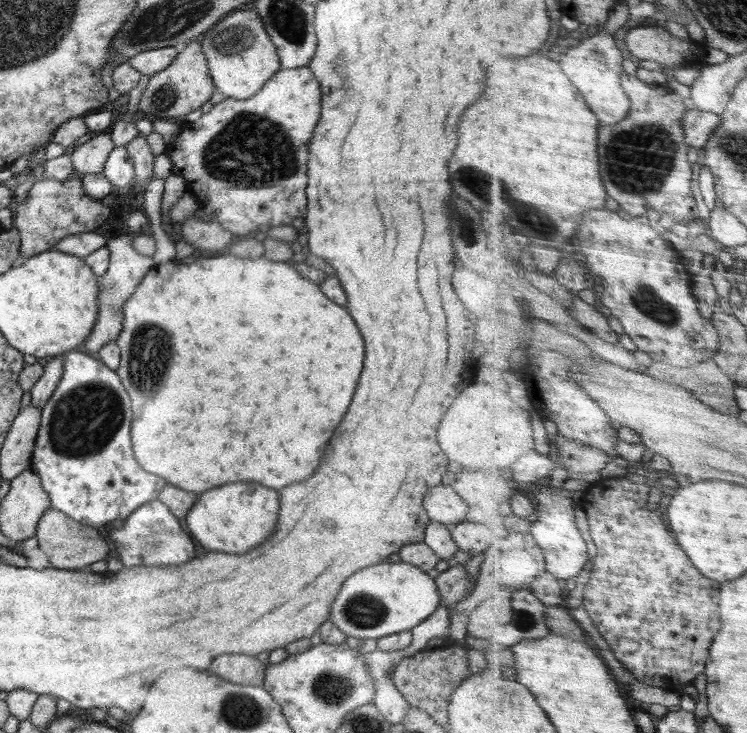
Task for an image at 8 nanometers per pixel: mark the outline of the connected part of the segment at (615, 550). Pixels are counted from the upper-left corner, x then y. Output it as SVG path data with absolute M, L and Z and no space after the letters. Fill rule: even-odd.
M626 476L601 477L579 501L592 524L593 541L600 548L592 578L586 586L584 608L594 618L596 628L608 640L618 660L622 660L638 680L668 692L683 692L706 670L712 644L704 642L714 642L710 622L712 616L718 614L722 584L706 578L692 560L686 558L676 534L664 524L662 516L650 510L651 487L648 482L637 484Z

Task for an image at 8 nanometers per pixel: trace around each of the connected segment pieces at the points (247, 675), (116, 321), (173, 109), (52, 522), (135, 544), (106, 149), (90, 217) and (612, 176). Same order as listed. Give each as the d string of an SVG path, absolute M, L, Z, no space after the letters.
M220 654L212 660L210 670L234 684L262 687L267 664L268 661L260 661L256 655Z
M118 233L112 238L106 240L106 247L109 250L109 265L106 273L99 279L100 292L98 295L99 306L96 324L92 327L92 331L88 335L88 340L84 341L84 348L89 350L91 355L98 352L104 344L108 344L108 340L116 340L118 334L122 332L122 322L124 322L124 311L122 308L128 302L128 298L134 294L136 286L140 284L144 275L152 266L154 266L153 256L142 256L134 250L132 246L132 236L129 234Z
M190 42L180 47L179 54L166 69L150 75L148 86L138 102L138 115L150 119L178 120L179 117L202 108L204 103L211 100L216 91L213 83L201 44Z
M48 508L36 528L37 547L49 558L50 567L59 570L87 570L94 562L103 561L110 555L105 538L96 530L81 526L58 509Z
M158 498L140 506L128 519L108 528L108 538L116 545L116 556L124 566L174 566L194 558L200 552L192 543L189 532L180 526L178 518Z
M93 134L91 140L78 143L69 151L73 168L82 174L103 174L114 147L110 134Z
M43 176L26 194L13 217L13 226L20 235L20 254L26 254L26 258L55 248L66 235L94 231L112 214L112 206L86 195L80 179L56 180Z
M624 73L623 78L624 88L631 98L632 112L622 124L600 128L600 164L604 164L604 184L608 184L610 196L614 196L632 217L646 216L648 208L652 208L660 216L670 214L676 217L680 223L693 218L699 220L700 208L692 191L693 164L688 158L690 144L684 130L684 115L688 114L684 98L664 84L652 86L628 73Z

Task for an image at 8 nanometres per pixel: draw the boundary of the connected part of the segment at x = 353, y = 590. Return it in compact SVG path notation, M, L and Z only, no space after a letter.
M384 562L354 572L340 587L330 620L346 637L378 640L392 633L411 631L426 620L440 605L434 580L416 566L405 562Z

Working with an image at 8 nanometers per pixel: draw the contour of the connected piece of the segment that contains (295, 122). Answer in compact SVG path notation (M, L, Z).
M307 67L280 69L275 72L272 78L269 78L263 88L251 98L247 100L235 100L232 98L224 98L222 102L213 104L209 112L203 113L195 122L185 122L180 136L176 136L176 140L165 146L165 152L172 160L172 174L183 176L188 183L188 191L201 202L201 208L206 211L210 218L218 221L222 228L230 231L236 238L251 236L258 232L260 224L266 226L283 226L292 225L295 218L305 218L307 210L307 196L305 193L307 187L307 171L310 149L308 142L312 138L312 132L320 120L321 112L321 91L319 82L313 75L313 72Z

